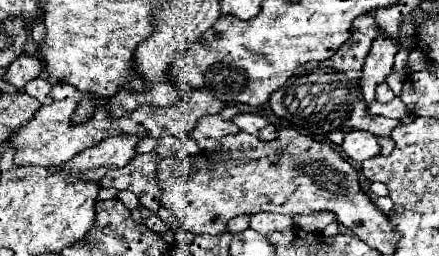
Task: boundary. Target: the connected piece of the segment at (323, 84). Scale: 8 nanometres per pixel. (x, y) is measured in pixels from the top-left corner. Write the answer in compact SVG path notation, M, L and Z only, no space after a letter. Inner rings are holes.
M361 16L359 20L353 22L351 32L353 32L351 42L347 42L335 56L321 60L321 62L307 62L307 64L299 66L295 70L295 74L275 94L271 94L271 100L269 100L271 110L277 116L289 120L299 132L303 132L311 138L319 138L323 142L333 142L337 146L341 146L343 136L349 130L364 130L375 136L391 138L391 130L401 124L399 120L370 116L365 100L359 94L361 66L363 66L365 56L369 54L371 42L377 36L375 20L369 16ZM335 104L339 104L339 106L335 106ZM341 104L345 104L345 106L341 106Z

